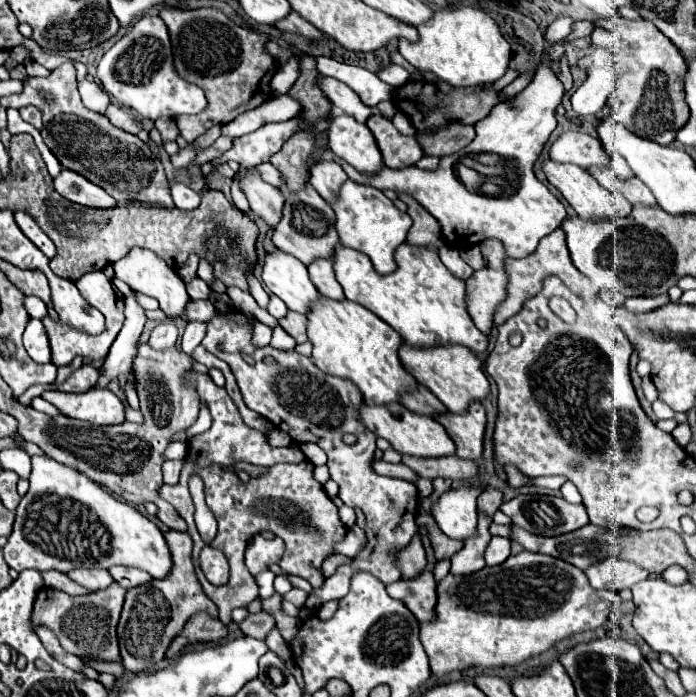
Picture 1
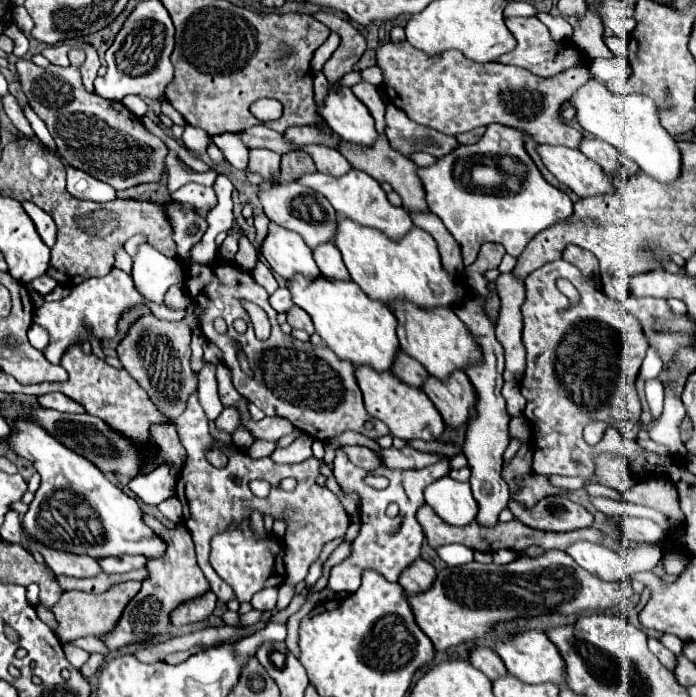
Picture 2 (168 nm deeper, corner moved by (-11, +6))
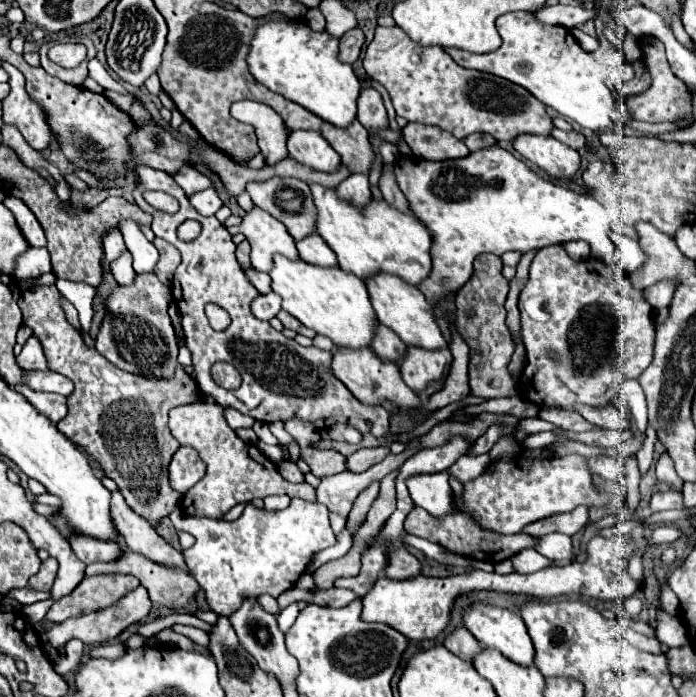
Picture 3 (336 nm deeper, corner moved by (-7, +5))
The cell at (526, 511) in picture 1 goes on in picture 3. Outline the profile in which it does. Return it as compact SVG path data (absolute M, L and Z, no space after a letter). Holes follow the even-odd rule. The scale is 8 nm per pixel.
M579 506L573 512L567 514L553 514L549 518L543 518L539 522L531 522L531 526L525 526L523 532L541 538L543 534L551 534L551 532L561 532L567 536L577 534L585 524L589 522L587 516L587 506Z

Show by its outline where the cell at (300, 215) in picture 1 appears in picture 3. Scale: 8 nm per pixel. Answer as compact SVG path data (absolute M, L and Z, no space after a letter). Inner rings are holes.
M271 178L267 182L249 182L247 192L249 192L251 200L255 202L255 206L259 206L261 210L267 210L273 218L283 222L285 228L289 230L289 234L297 242L315 232L317 210L315 210L311 190L309 190L309 186L305 182L295 180L295 178Z

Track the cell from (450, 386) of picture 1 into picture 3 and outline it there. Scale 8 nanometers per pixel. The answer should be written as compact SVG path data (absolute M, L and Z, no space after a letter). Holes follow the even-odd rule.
M393 274L373 276L373 278L365 280L365 284L367 284L369 298L377 312L379 322L383 326L391 328L407 346L425 348L425 350L441 350L441 348L449 346L447 340L443 338L443 332L439 330L435 306L431 302L427 302L423 292L419 292L419 288L403 282L401 278L397 278Z

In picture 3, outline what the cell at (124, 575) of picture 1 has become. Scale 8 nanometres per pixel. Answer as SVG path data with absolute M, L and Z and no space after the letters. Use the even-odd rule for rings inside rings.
M71 536L69 544L73 546L73 552L85 564L113 562L115 558L123 556L123 546L117 542L101 542L101 540L93 540L89 536Z

